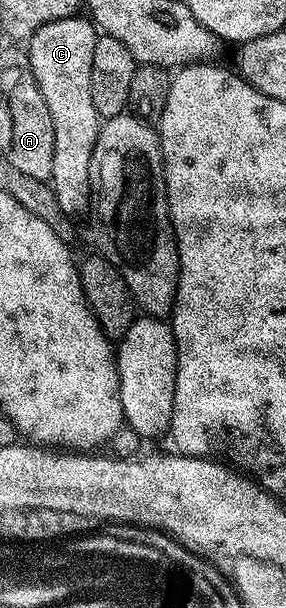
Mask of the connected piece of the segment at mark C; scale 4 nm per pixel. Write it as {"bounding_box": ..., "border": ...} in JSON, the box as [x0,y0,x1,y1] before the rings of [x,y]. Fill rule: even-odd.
{"bounding_box":[26,16,102,216],"border":[[[73,16],[38,28],[26,42],[30,68],[46,100],[46,108],[50,108],[50,120],[54,120],[54,172],[50,185],[62,212],[69,216],[87,215],[92,205],[90,160],[102,121],[94,108],[94,92],[90,92],[97,37],[98,31],[87,17]]]}

